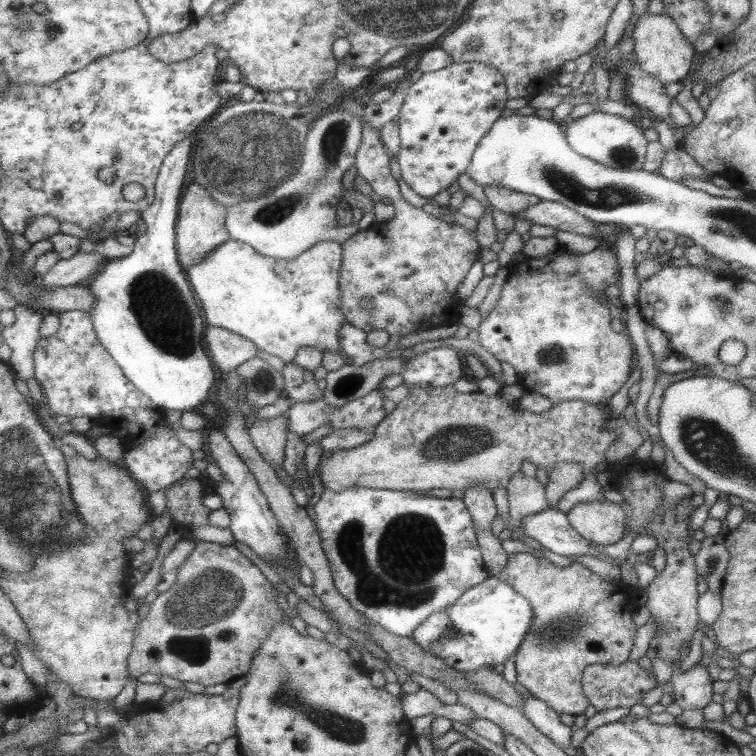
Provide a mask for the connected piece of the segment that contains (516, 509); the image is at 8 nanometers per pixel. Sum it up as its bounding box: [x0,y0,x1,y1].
[506,471,549,529]

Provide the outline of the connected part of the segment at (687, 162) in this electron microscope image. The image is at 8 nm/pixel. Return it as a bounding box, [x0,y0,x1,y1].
[660,146,710,180]

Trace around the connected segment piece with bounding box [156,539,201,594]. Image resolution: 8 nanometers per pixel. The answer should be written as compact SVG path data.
M198 539L180 541L167 556L162 567L162 579L156 588L159 594L167 593L178 582L181 568L198 549L199 542Z

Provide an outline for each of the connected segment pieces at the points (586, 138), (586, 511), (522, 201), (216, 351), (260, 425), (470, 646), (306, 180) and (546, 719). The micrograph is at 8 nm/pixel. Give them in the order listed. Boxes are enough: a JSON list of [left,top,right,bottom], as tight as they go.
[[564,109,647,170],[567,501,626,545],[485,185,541,214],[206,325,260,376],[250,413,291,469],[411,575,533,672],[228,108,363,260],[520,693,572,748]]

